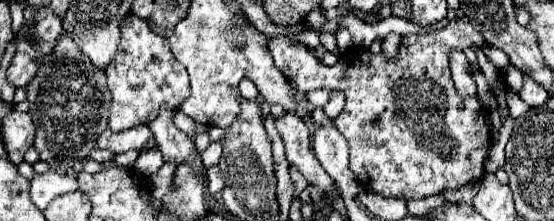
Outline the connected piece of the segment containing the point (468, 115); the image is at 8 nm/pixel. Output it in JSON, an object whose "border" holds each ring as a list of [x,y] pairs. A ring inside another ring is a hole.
{"border":[[[461,17],[449,21],[447,27],[437,33],[403,37],[395,59],[387,59],[383,53],[373,55],[371,51],[349,51],[341,55],[333,67],[327,67],[303,43],[295,45],[295,41],[287,41],[283,35],[269,39],[269,51],[275,65],[285,75],[293,77],[293,85],[297,89],[305,93],[311,89],[339,89],[345,93],[345,109],[333,119],[333,125],[349,141],[349,169],[355,173],[363,189],[381,193],[383,197],[423,199],[429,195],[439,195],[447,189],[459,189],[459,185],[469,181],[479,181],[485,173],[483,165],[491,147],[491,133],[485,123],[487,111],[483,109],[479,97],[463,99],[457,93],[449,71],[451,49],[481,49],[483,43],[483,35],[471,25],[469,17]]]}

